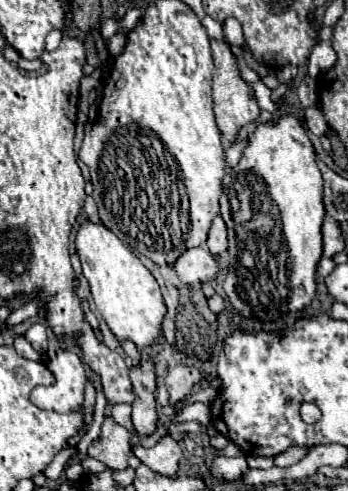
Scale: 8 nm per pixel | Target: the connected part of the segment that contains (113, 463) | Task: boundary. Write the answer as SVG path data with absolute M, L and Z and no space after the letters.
M105 417L101 435L89 445L89 457L105 463L109 469L123 471L127 467L127 455L131 451L131 433L115 423L113 417Z

